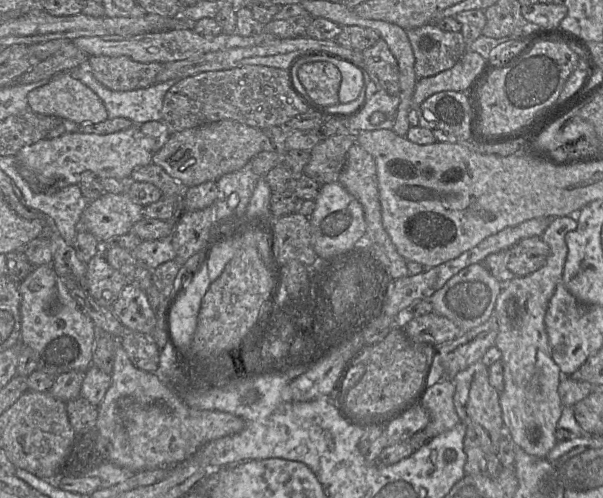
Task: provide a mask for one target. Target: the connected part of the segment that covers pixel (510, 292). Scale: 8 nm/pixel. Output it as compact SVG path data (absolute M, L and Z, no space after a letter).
M577 214L576 216L553 218L541 236L550 247L550 254L546 263L539 270L527 276L515 276L511 281L503 284L494 308L494 314L499 327L495 346L501 351L502 356L500 360L504 369L504 389L499 396L504 426L506 433L511 435L516 445L522 448L527 454L536 457L545 457L558 443L555 431L562 414L562 403L558 387L563 375L559 366L552 358L545 326L545 315L557 284L562 282L568 255L566 234L576 230L577 226Z

